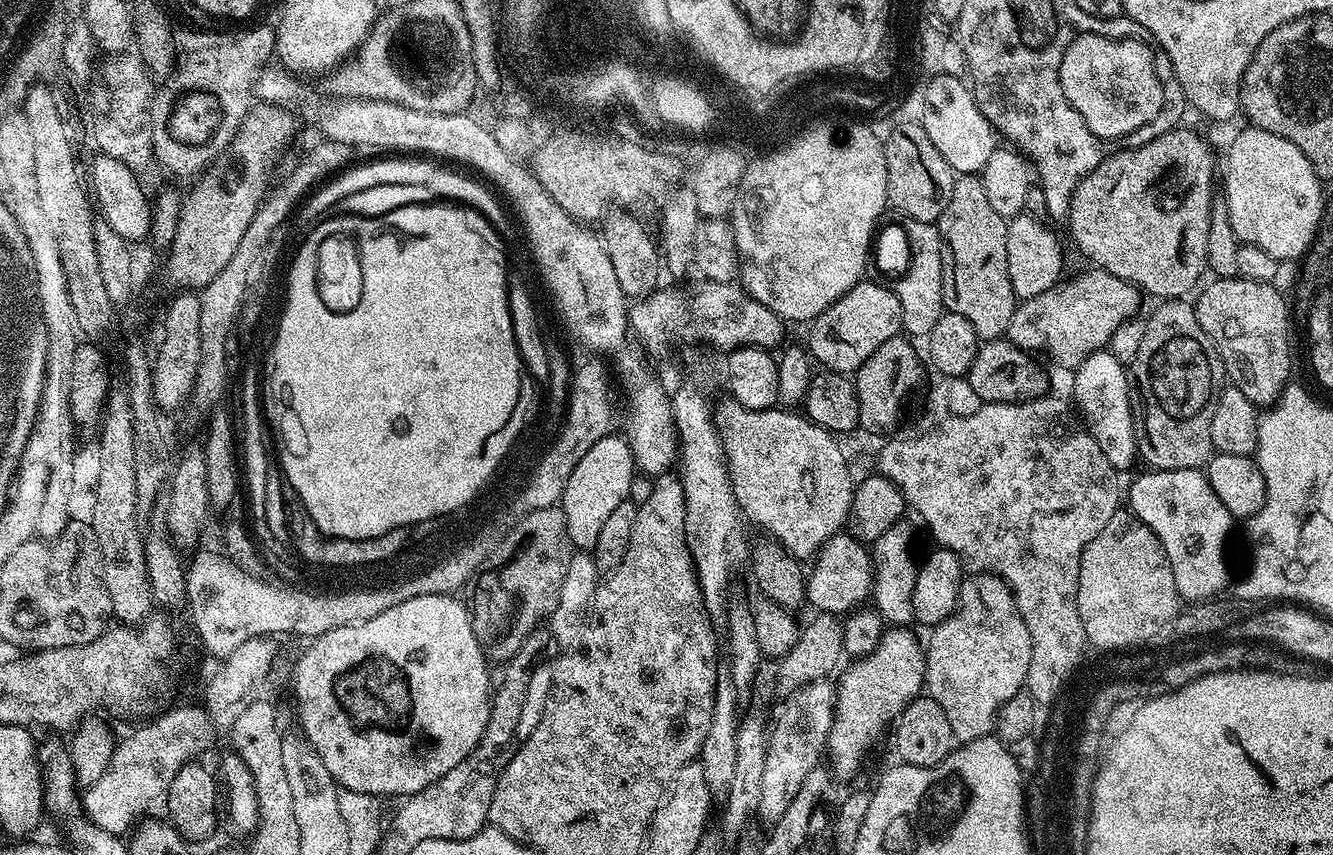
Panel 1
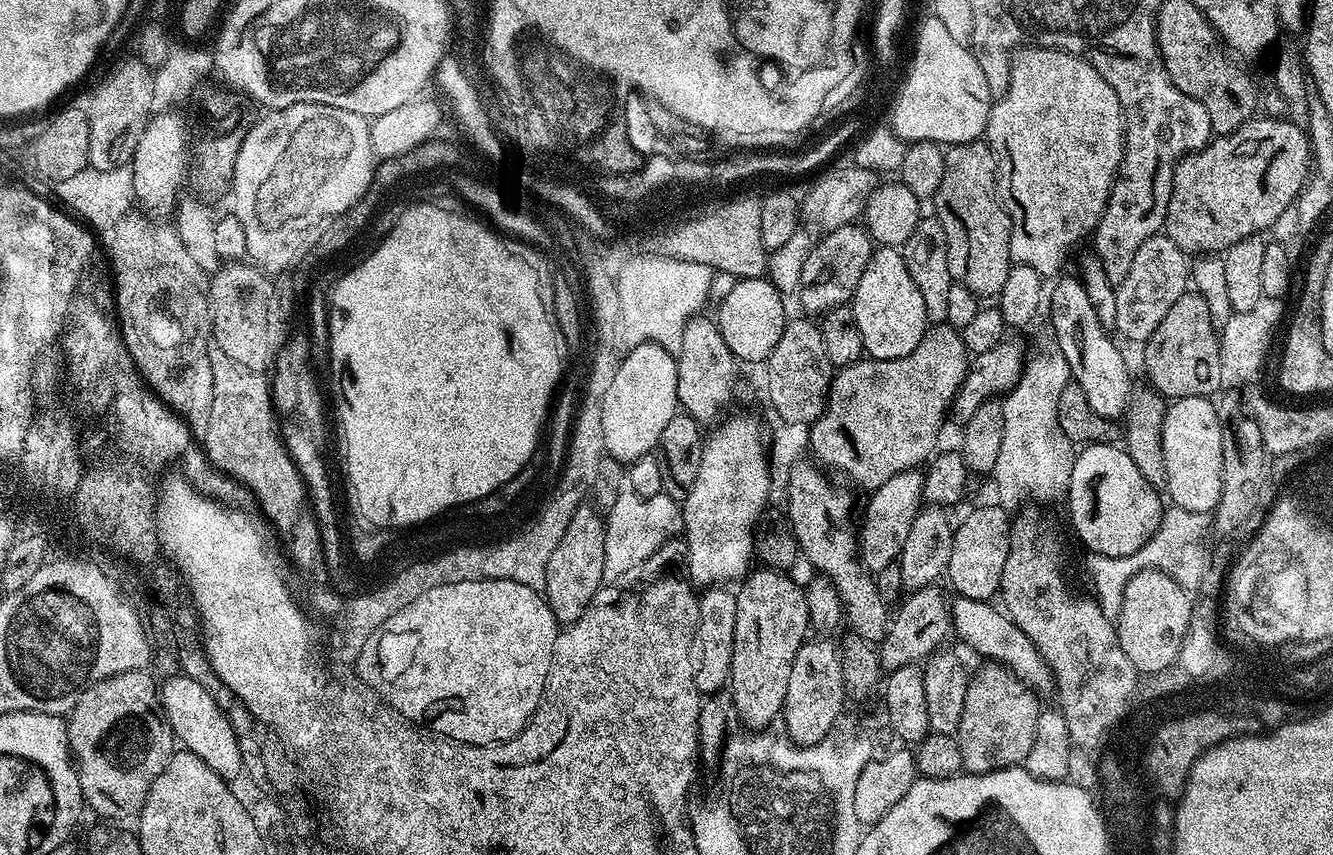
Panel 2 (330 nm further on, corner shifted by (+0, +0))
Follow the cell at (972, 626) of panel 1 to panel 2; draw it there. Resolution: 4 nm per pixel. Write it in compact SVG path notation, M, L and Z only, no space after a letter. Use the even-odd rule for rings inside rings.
M1007 671L996 672L993 676L984 676L971 685L966 694L964 713L960 719L959 743L967 767L973 773L991 772L997 768L1020 766L1025 763L1032 749L1038 717L1036 717L1036 692L992 692L995 688L1004 688L1010 681Z

